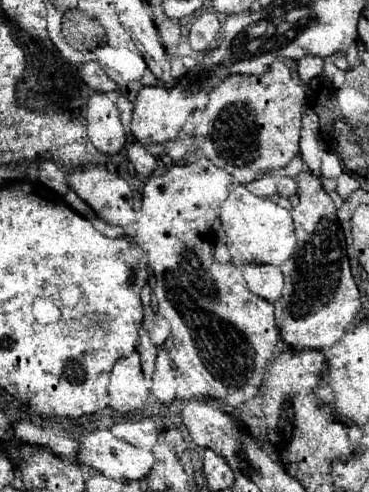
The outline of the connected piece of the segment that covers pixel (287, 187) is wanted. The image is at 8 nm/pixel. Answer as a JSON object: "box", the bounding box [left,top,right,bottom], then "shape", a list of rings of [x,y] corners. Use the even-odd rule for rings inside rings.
{"box":[277,177,295,197],"shape":[[[279,177],[277,179],[277,195],[279,197],[291,197],[293,193],[295,193],[295,181],[293,179],[289,179],[289,177]]]}

